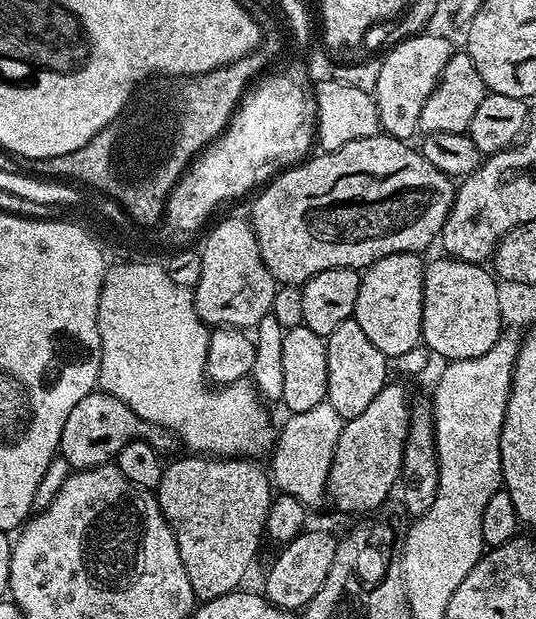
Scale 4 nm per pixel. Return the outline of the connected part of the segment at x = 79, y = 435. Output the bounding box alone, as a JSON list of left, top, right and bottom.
[58,393,139,471]

